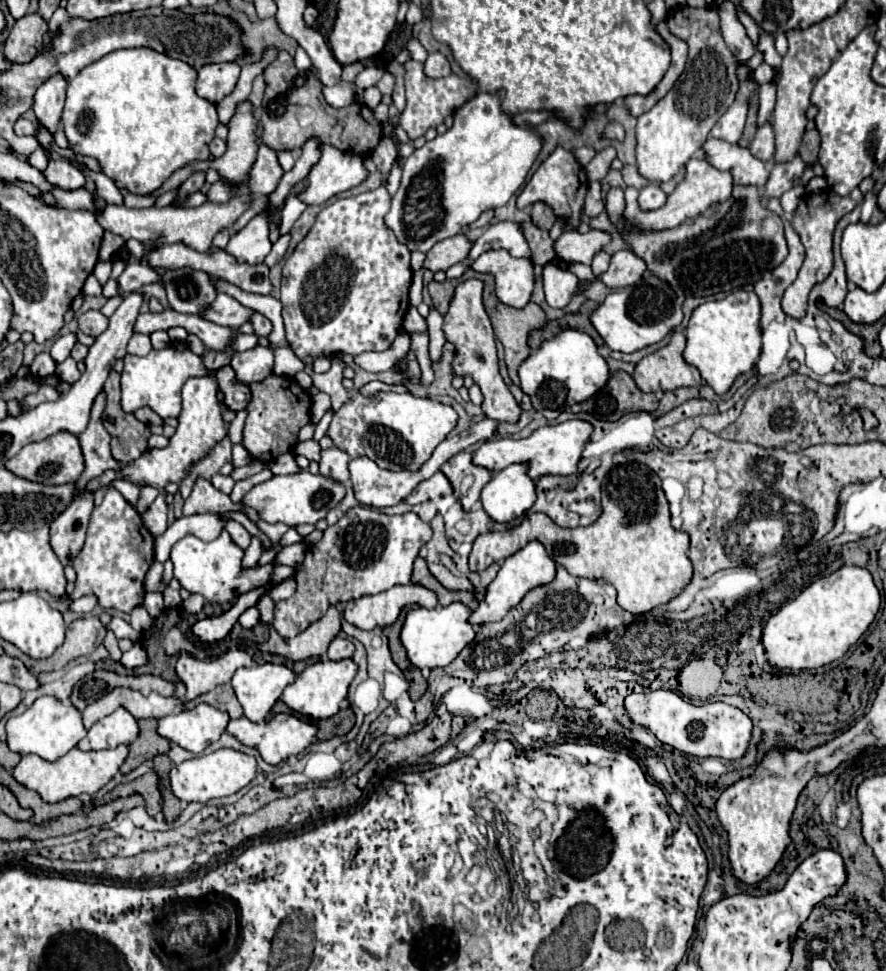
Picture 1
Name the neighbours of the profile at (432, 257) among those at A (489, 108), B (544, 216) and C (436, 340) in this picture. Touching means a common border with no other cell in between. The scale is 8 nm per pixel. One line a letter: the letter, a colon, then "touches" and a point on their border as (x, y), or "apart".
A: touches (443, 239)
B: apart
C: apart

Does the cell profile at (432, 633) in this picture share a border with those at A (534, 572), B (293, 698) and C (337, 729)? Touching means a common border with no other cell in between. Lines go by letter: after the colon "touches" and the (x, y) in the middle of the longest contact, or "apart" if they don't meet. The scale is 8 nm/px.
A: touches (469, 622)
B: apart
C: apart

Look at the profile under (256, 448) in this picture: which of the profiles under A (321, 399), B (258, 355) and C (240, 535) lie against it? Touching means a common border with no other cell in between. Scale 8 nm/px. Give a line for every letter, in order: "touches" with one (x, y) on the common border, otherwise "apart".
A: touches (310, 409)
B: touches (262, 379)
C: apart

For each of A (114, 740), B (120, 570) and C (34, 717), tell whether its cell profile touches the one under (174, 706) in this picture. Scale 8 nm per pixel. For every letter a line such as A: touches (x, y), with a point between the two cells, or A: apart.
A: touches (114, 711)
B: apart
C: touches (82, 721)

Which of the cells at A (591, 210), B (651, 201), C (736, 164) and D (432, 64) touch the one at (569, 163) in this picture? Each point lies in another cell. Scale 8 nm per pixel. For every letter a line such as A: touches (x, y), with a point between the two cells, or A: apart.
A: touches (585, 196)
B: apart
C: apart
D: apart

